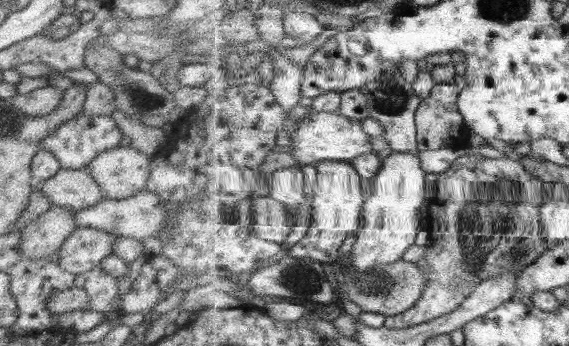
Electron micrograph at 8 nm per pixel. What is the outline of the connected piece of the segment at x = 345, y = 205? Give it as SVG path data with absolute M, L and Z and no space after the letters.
M322 161L314 165L317 179L312 202L312 220L307 234L300 242L286 249L286 254L298 258L333 263L340 255L340 245L348 235L360 231L363 226L362 177L351 163Z

